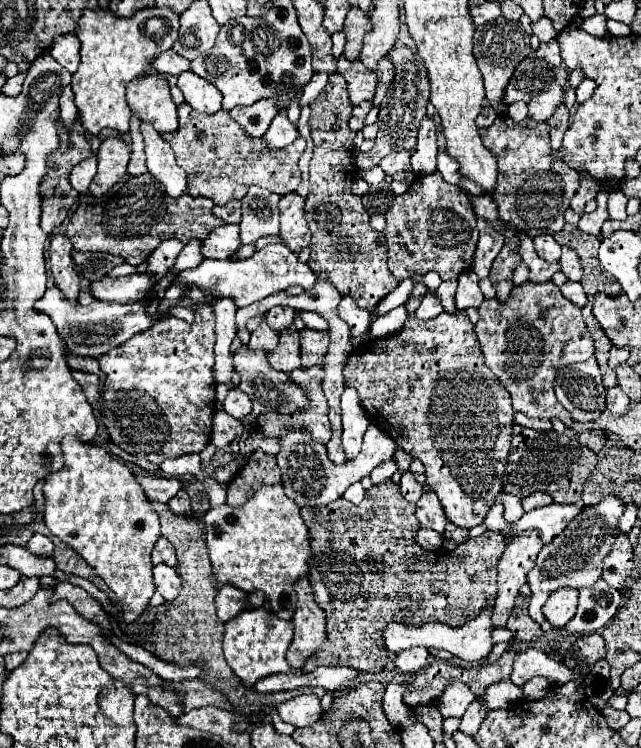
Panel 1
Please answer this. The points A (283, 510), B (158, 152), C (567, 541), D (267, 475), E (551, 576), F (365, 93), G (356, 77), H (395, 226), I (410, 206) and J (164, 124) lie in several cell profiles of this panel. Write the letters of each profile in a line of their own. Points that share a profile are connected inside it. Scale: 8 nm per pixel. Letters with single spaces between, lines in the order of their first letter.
A
B
C E
D
F G
H I
J

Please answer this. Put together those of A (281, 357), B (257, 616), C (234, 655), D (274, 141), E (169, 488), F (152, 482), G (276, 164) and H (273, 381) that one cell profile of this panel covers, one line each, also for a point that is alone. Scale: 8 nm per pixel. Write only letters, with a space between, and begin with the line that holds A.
A
B C
D
E F
G
H

